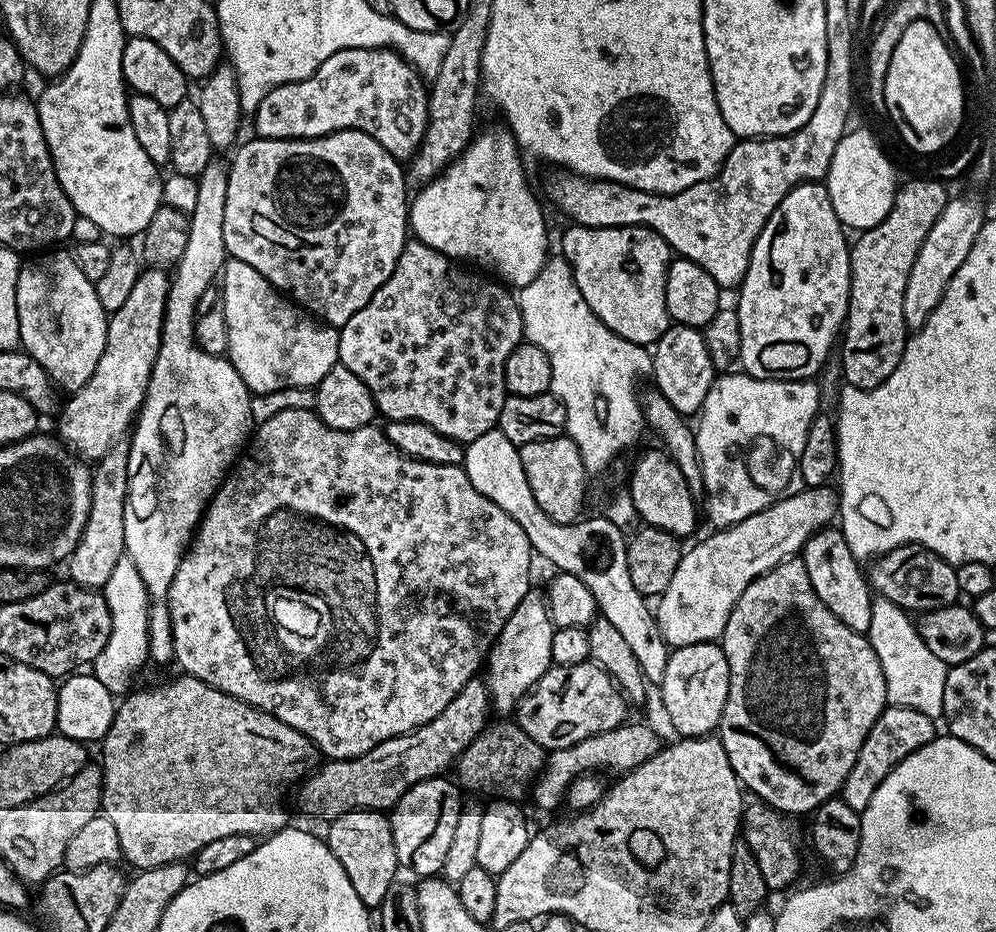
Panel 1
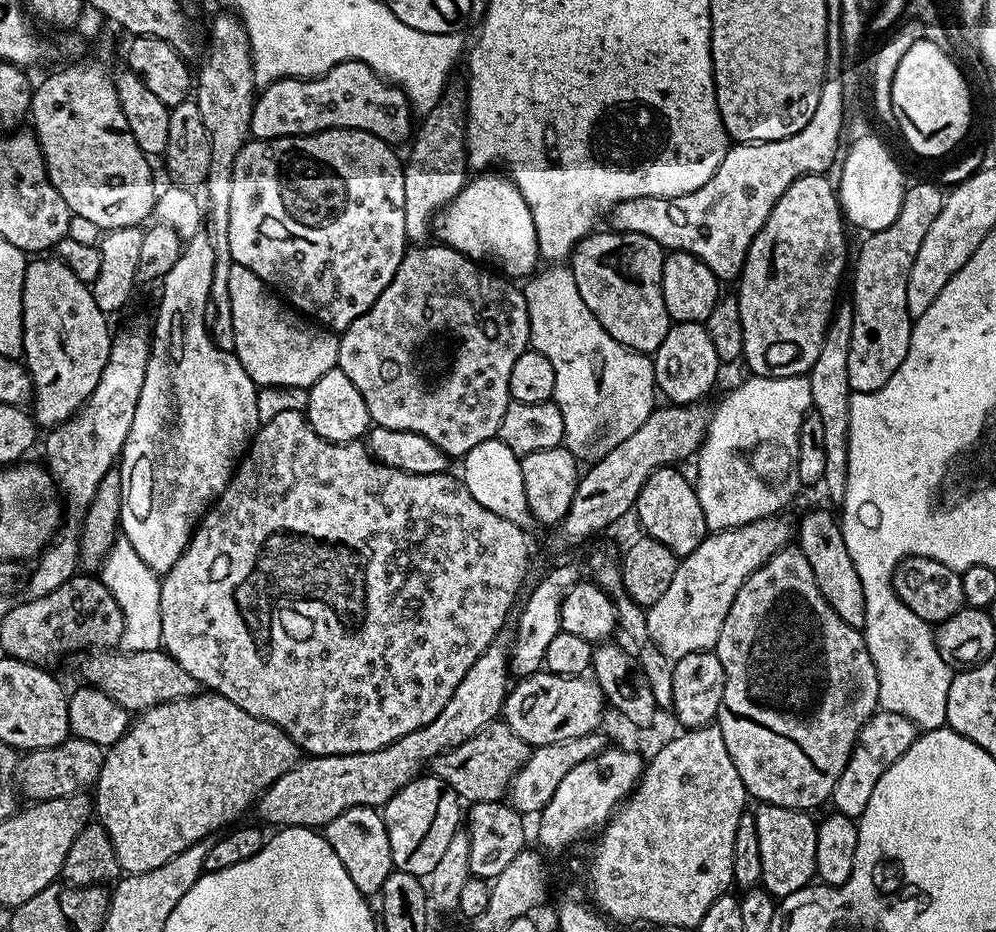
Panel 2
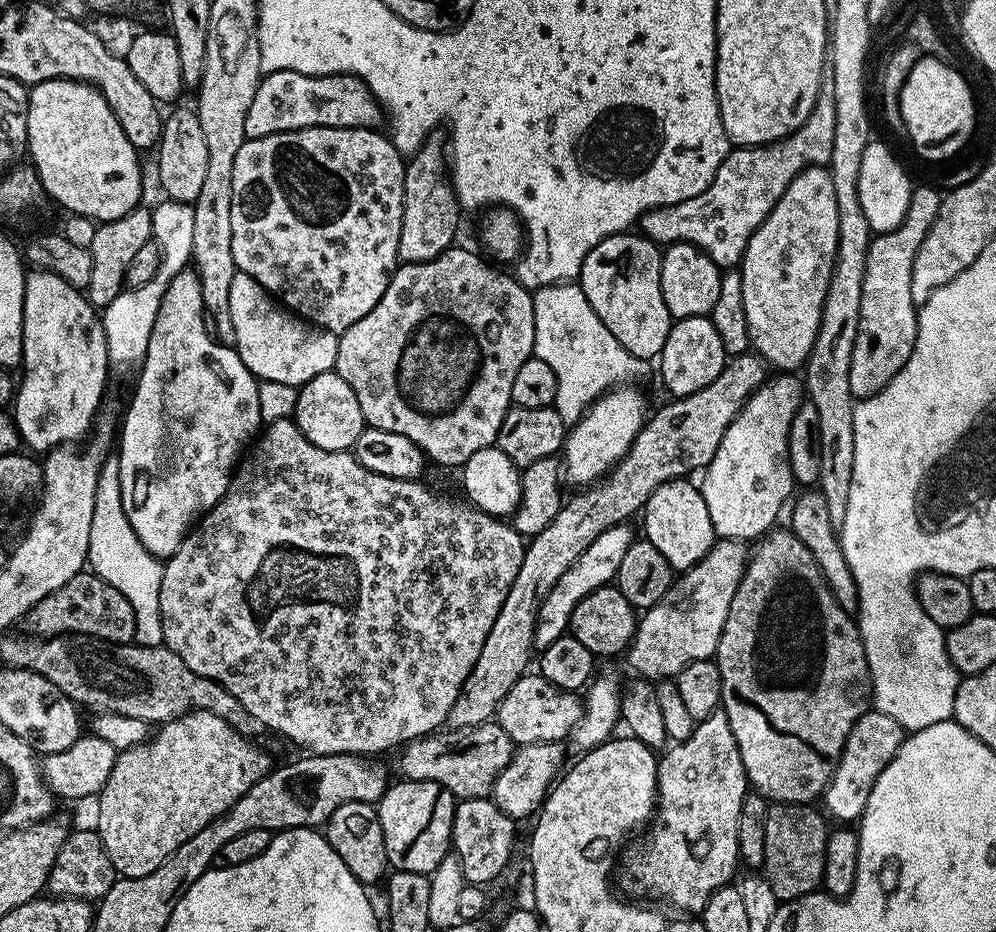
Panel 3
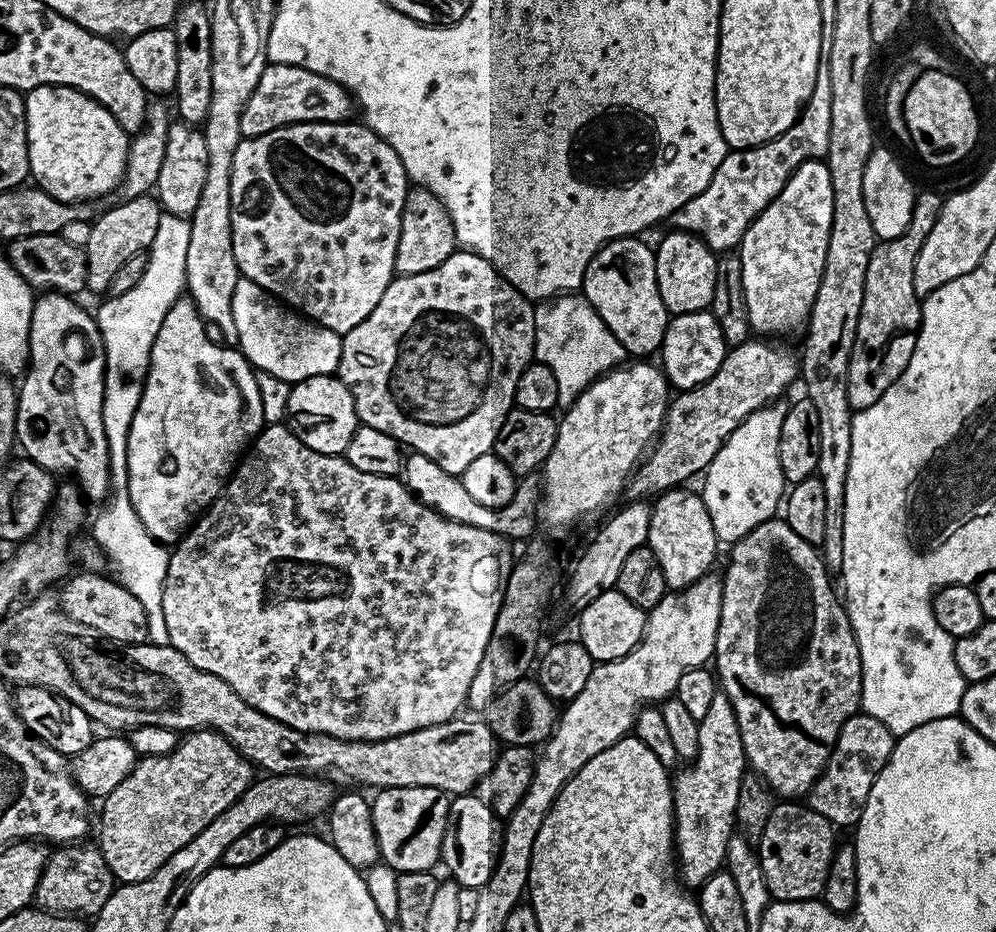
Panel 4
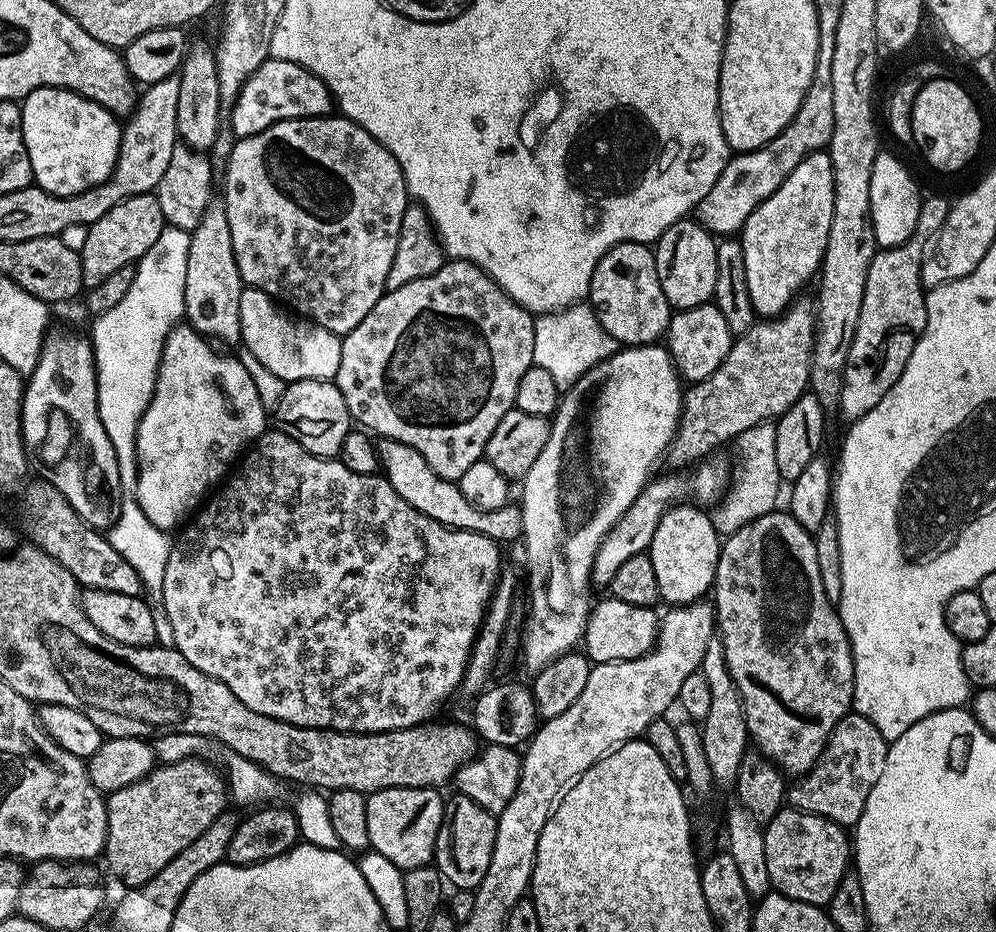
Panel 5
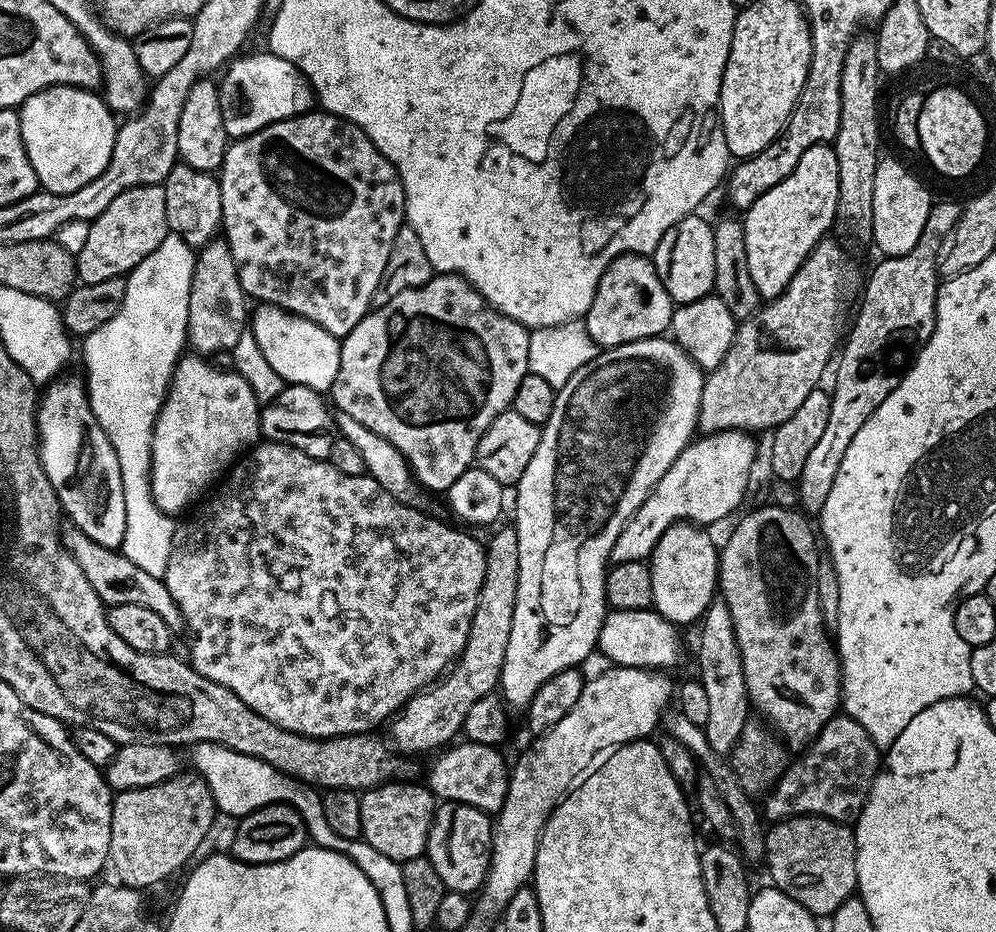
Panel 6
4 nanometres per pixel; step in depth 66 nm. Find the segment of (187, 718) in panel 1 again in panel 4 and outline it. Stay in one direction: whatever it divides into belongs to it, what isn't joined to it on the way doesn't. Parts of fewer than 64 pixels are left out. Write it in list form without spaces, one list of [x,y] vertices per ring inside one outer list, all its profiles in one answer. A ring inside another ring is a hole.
[[[211,730],[189,731],[174,751],[137,759],[134,770],[130,770],[130,774],[126,774],[126,778],[122,778],[122,782],[102,800],[104,809],[100,812],[98,847],[113,877],[120,884],[150,878],[150,874],[170,858],[170,854],[182,850],[190,838],[206,830],[206,826],[210,826],[226,806],[233,804],[252,785],[253,779],[254,765],[226,737]]]

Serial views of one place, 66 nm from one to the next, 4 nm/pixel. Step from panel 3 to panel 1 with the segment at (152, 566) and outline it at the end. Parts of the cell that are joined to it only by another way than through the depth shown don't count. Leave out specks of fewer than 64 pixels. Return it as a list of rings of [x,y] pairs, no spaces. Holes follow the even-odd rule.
[[[123,559],[114,566],[110,573],[110,582],[102,589],[106,598],[106,606],[110,606],[110,638],[106,646],[102,646],[102,654],[94,662],[94,674],[106,690],[114,694],[129,691],[128,683],[132,680],[132,672],[149,663],[148,658],[148,609],[150,601],[148,591],[142,582],[142,574],[138,574],[138,566],[130,559]]]

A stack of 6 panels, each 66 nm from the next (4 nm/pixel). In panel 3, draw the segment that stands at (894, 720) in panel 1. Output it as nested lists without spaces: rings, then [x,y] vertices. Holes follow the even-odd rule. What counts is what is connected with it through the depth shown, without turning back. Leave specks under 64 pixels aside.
[[[869,710],[856,719],[846,738],[846,746],[842,750],[840,760],[836,763],[832,780],[824,788],[822,804],[825,804],[823,807],[833,821],[834,819],[840,820],[836,822],[859,821],[866,810],[866,802],[870,802],[870,790],[874,790],[878,774],[886,770],[896,751],[904,745],[905,735],[906,729],[898,722],[894,722],[890,714]]]

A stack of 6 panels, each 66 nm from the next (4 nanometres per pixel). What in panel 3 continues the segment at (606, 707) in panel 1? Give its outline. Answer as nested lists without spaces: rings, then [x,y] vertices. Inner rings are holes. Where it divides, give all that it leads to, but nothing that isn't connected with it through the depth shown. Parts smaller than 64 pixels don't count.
[[[526,674],[501,702],[498,722],[502,730],[506,730],[513,745],[554,744],[571,737],[573,726],[580,721],[583,714],[584,705],[577,693],[563,692],[539,674]]]

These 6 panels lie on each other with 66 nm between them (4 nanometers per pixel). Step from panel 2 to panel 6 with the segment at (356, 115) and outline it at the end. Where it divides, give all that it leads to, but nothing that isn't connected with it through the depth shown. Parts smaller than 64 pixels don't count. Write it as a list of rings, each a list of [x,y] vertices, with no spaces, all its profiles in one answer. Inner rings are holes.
[[[271,50],[263,51],[233,59],[223,73],[224,81],[219,81],[222,126],[226,126],[226,134],[230,138],[249,136],[274,122],[313,111],[312,83],[302,74],[302,70]]]

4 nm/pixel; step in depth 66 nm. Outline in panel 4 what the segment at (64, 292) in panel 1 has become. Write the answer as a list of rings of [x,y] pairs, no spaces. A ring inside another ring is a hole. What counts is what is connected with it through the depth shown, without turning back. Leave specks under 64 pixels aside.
[[[50,291],[35,297],[28,366],[16,398],[15,443],[27,459],[53,474],[65,472],[89,501],[100,502],[112,487],[102,426],[104,343],[95,315],[72,300],[71,295]]]

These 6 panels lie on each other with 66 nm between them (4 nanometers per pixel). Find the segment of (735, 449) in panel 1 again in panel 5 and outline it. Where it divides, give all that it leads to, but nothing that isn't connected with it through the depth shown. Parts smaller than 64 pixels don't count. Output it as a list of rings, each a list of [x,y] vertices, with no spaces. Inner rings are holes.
[[[772,422],[754,426],[736,437],[734,449],[736,448],[736,460],[740,465],[737,468],[735,465],[724,495],[710,512],[717,532],[737,532],[742,526],[754,522],[754,518],[762,518],[762,514],[777,507],[776,499],[780,496],[782,481],[778,474],[778,462],[774,459],[775,437],[776,426]]]

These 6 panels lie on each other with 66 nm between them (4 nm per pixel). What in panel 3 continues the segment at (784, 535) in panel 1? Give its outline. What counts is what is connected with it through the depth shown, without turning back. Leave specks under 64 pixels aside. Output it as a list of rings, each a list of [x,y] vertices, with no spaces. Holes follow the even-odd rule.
[[[717,539],[711,550],[692,568],[679,578],[673,579],[670,590],[655,606],[647,609],[639,617],[636,635],[627,649],[628,664],[635,675],[640,678],[675,678],[681,670],[690,666],[690,662],[711,660],[716,655],[718,638],[722,634],[722,626],[726,626],[726,614],[730,614],[730,602],[734,598],[734,590],[742,578],[745,566],[748,565],[750,548],[742,540]]]

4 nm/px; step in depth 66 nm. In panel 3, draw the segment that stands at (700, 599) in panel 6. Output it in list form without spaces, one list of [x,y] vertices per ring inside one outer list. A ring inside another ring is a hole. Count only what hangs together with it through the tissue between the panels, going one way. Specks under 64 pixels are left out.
[[[681,478],[658,486],[642,509],[643,535],[662,553],[662,558],[670,562],[672,569],[680,574],[695,566],[718,539],[714,522],[710,522],[710,510],[706,510],[704,496],[692,482],[691,479]]]

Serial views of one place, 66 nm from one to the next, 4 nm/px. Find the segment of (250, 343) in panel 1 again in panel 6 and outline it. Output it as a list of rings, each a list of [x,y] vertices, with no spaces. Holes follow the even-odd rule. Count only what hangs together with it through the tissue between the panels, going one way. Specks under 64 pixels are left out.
[[[260,302],[251,313],[250,331],[258,342],[258,350],[262,350],[266,362],[270,362],[274,374],[282,377],[285,385],[310,386],[315,392],[324,394],[338,378],[340,340],[322,330],[322,326],[279,308],[276,304]]]

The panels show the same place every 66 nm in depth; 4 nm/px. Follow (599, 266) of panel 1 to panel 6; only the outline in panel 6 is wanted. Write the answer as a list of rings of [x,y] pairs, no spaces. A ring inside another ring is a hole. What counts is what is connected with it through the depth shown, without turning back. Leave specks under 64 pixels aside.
[[[627,252],[625,256],[614,258],[602,274],[594,302],[582,323],[588,327],[597,346],[607,350],[651,336],[664,336],[672,323],[673,311],[672,299],[658,278],[655,263],[648,256]]]

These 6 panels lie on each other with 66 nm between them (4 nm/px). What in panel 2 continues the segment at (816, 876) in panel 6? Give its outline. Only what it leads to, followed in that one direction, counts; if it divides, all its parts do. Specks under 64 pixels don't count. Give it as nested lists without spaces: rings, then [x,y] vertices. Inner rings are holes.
[[[763,802],[757,803],[754,808],[754,815],[756,817],[756,825],[758,826],[758,847],[760,847],[762,853],[762,878],[760,884],[762,885],[765,892],[769,892],[774,898],[783,898],[794,894],[798,890],[809,887],[813,883],[814,877],[816,876],[816,855],[818,854],[818,834],[816,833],[818,824],[814,819],[812,821],[813,813],[803,808],[787,808],[786,806],[778,806],[777,804],[765,804]]]

